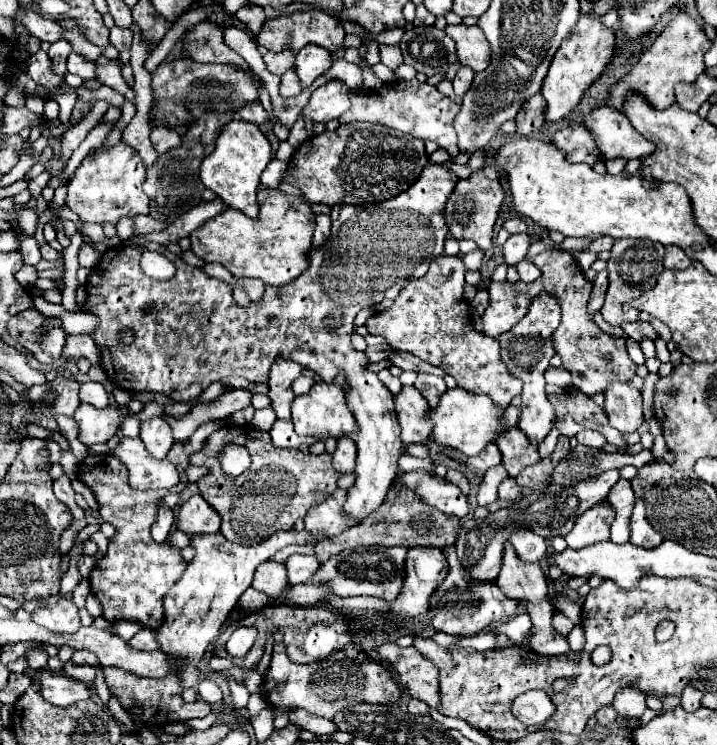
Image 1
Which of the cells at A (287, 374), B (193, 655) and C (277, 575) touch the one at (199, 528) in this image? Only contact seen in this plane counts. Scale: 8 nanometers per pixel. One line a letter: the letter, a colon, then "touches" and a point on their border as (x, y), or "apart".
A: apart
B: touches (204, 533)
C: apart

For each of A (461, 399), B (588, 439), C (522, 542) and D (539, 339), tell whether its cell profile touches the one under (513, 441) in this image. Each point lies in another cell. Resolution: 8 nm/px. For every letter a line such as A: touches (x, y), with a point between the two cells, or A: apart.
A: touches (500, 432)
B: apart
C: apart
D: touches (526, 435)

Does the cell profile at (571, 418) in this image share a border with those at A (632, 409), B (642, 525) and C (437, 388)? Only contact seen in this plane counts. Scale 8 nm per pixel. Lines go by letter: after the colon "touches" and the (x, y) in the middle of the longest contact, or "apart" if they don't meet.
A: touches (609, 422)
B: apart
C: apart

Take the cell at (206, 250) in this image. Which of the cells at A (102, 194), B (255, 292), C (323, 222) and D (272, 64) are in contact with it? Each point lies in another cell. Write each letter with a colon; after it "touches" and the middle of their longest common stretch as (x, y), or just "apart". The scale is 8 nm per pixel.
A: apart
B: touches (250, 277)
C: touches (313, 231)
D: apart

